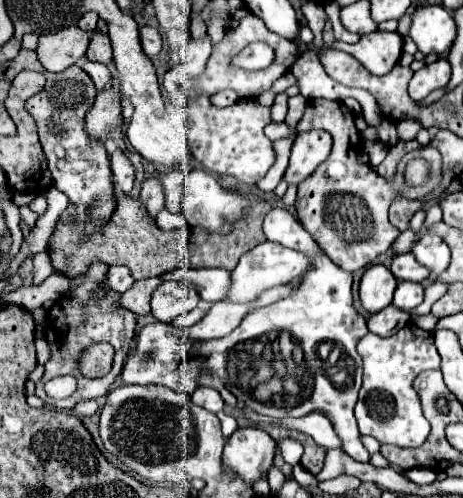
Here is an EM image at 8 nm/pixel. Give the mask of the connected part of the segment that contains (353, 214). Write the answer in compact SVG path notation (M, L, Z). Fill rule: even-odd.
M315 99L309 101L303 119L297 123L297 133L309 131L309 129L323 129L331 133L333 145L329 159L319 165L319 169L305 179L297 189L297 215L301 225L313 235L313 239L321 245L321 249L333 259L335 265L339 265L345 271L357 271L373 263L379 255L383 255L391 243L397 239L399 231L389 223L389 207L397 197L407 199L423 199L427 193L431 193L435 187L441 185L441 153L433 149L431 145L419 147L411 151L411 159L423 157L431 163L431 179L423 187L409 187L403 183L403 169L405 165L399 165L395 173L395 181L387 181L377 171L367 169L357 161L359 157L359 143L361 135L353 123L353 113L349 107L345 107L339 101L327 101L327 99Z

